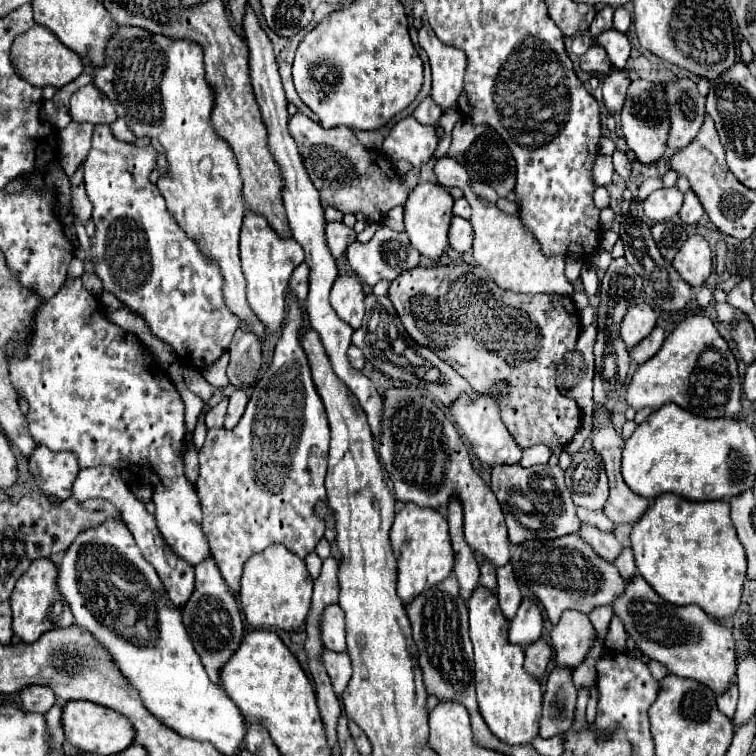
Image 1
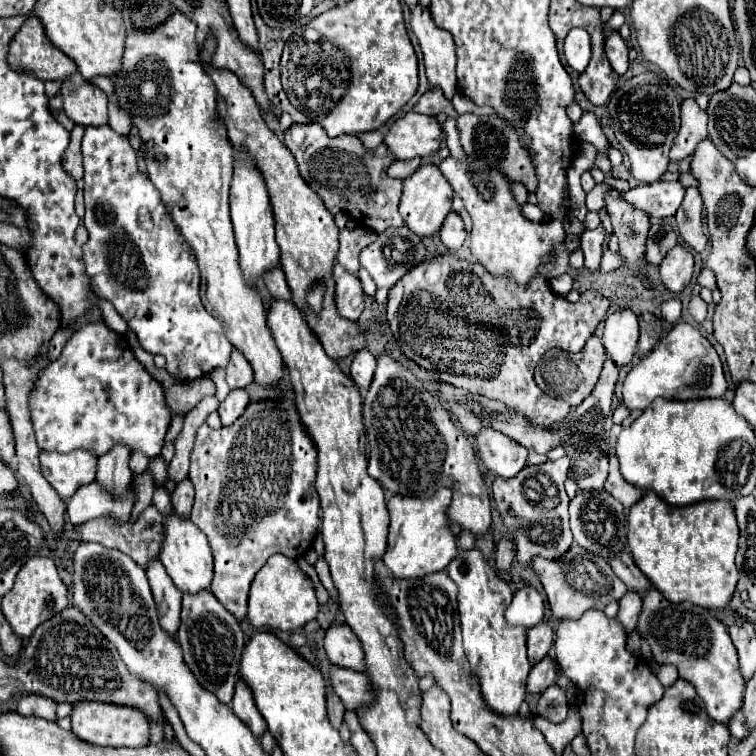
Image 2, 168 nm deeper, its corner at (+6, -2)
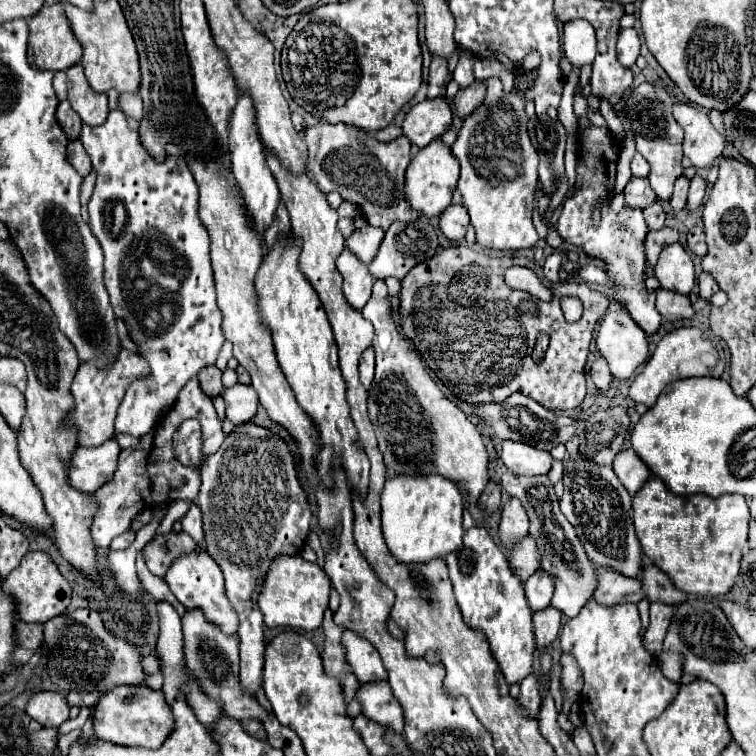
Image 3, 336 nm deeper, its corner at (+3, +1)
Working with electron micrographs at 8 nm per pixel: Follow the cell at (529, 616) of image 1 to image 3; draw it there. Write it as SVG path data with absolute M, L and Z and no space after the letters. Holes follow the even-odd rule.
M536 571L524 583L524 591L526 591L528 607L532 611L542 611L542 609L546 609L550 605L550 599L552 599L552 593L554 593L554 583L552 583L548 573Z

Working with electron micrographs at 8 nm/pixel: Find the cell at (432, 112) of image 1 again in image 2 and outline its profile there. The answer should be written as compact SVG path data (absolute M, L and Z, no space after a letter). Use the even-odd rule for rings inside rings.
M429 88L417 102L415 112L423 112L427 116L457 116L457 112L453 110L453 104L443 96L443 92L439 88Z

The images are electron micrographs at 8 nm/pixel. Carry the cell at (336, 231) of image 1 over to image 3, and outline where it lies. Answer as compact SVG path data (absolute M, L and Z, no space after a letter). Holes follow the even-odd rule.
M372 225L360 227L356 229L356 233L350 235L350 239L346 239L346 247L364 263L368 265L374 259L374 253L378 251L380 243L382 243L384 231Z

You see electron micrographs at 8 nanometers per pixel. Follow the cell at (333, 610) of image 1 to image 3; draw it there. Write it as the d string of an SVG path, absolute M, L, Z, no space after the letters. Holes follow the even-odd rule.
M346 629L342 635L342 647L346 651L346 661L352 667L354 675L360 683L368 681L380 681L386 679L386 669L382 665L380 653L374 649L374 645L362 637L358 637L354 631Z

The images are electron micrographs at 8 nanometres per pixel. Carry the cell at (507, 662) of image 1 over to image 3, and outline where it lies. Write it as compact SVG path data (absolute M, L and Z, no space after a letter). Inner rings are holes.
M472 527L464 533L464 545L458 551L446 555L446 565L450 569L450 581L454 585L454 595L466 625L486 635L490 651L504 673L506 683L520 683L530 675L536 651L532 611L526 603L524 587L520 579L514 577L504 553L484 527Z

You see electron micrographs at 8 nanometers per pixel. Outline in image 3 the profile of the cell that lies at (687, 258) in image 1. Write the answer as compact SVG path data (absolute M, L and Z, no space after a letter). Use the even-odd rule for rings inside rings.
M680 243L662 249L656 263L656 279L664 289L688 295L694 287L694 263Z

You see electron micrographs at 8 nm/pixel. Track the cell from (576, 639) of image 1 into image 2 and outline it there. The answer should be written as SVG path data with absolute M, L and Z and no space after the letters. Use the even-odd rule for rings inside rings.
M543 658L529 672L529 678L527 678L527 694L541 694L545 688L549 688L549 686L555 684L557 676L559 676L559 668L557 668L555 660Z

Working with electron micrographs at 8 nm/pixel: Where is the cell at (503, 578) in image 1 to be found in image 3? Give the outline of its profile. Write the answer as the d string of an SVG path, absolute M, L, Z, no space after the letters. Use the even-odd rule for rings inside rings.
M508 499L502 507L502 521L500 521L500 529L498 529L500 545L506 551L510 551L514 547L514 543L518 543L526 535L528 535L526 511L522 509L520 501Z

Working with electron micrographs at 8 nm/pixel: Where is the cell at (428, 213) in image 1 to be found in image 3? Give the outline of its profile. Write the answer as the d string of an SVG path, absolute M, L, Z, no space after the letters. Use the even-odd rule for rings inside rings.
M440 139L432 141L420 153L410 161L408 171L406 171L406 201L410 201L410 207L418 211L424 217L440 217L444 209L452 203L452 193L456 189L460 175L460 165L454 159L450 147L446 147Z

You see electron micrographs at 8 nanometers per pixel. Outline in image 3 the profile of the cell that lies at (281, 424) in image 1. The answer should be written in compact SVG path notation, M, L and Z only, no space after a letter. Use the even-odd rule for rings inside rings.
M188 419L174 433L174 455L180 463L192 465L200 473L202 485L200 485L196 503L202 511L206 551L220 565L224 579L226 579L226 597L240 619L240 627L238 627L240 685L242 689L246 689L246 693L254 693L256 697L258 689L262 687L262 679L264 679L264 645L266 645L264 635L262 635L262 627L264 627L262 613L258 609L256 599L260 593L262 577L266 575L266 569L270 567L270 561L276 555L296 555L306 543L306 537L310 531L310 519L312 519L308 495L300 483L296 461L286 441L274 431L256 425L254 421L248 421L248 425L238 425L230 435L226 435L222 447L216 453L206 455L202 453L202 427L198 425L198 421Z

